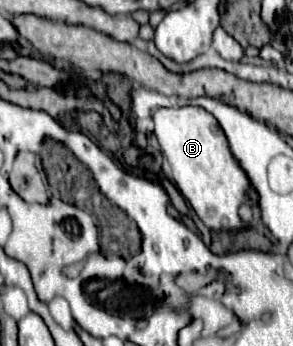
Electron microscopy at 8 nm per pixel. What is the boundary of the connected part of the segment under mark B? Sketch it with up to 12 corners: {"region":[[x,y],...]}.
{"region":[[153,114],[162,175],[207,228],[245,228],[257,196],[213,114]]}

